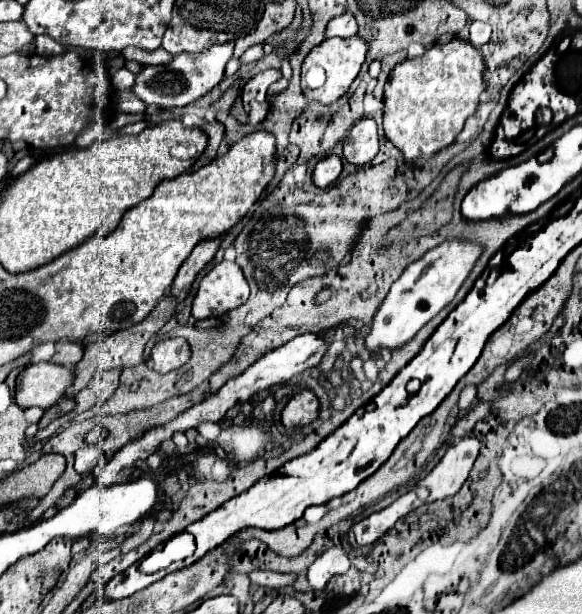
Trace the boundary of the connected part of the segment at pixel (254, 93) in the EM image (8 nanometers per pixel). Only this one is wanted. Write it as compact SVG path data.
M268 69L262 73L256 73L254 77L250 77L242 89L242 101L244 101L244 109L248 111L252 103L262 103L266 101L266 91L272 83L276 83L278 79L282 79L282 71L280 69Z

